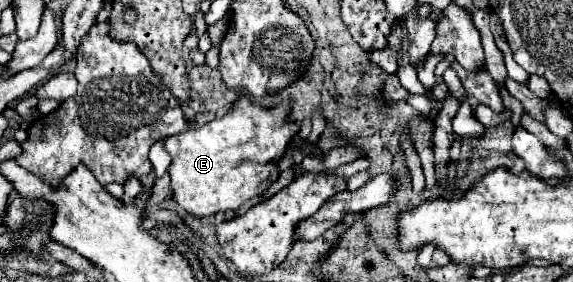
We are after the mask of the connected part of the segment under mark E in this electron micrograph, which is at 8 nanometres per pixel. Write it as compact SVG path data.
M240 94L228 114L224 114L222 118L164 140L164 148L172 156L168 174L172 178L174 200L194 216L212 216L216 212L238 210L248 200L262 196L280 176L278 162L282 160L288 144L298 132L300 126L290 120L290 100L278 104L276 108L262 108L260 104L256 106L248 96Z

